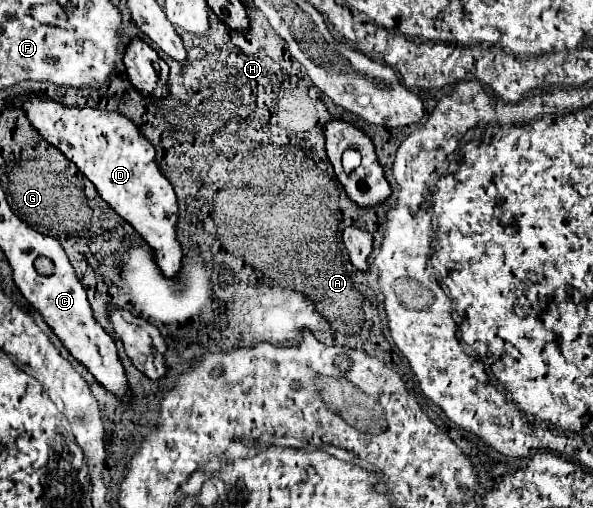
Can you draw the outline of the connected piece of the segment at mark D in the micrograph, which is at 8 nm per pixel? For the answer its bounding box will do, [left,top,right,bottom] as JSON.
[16,93,182,279]

